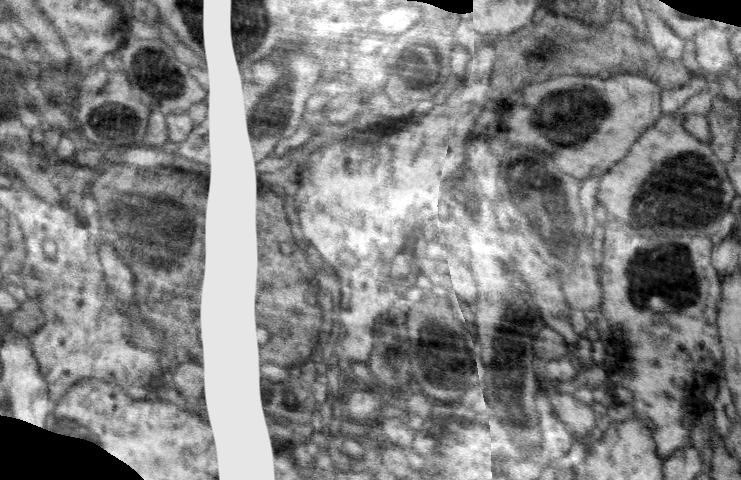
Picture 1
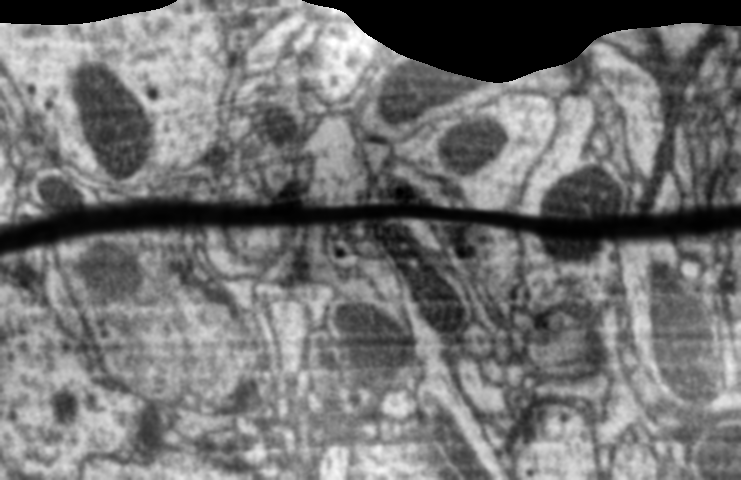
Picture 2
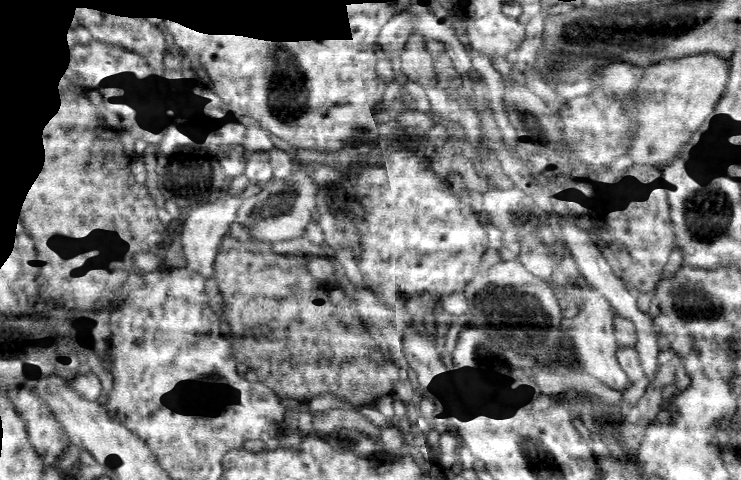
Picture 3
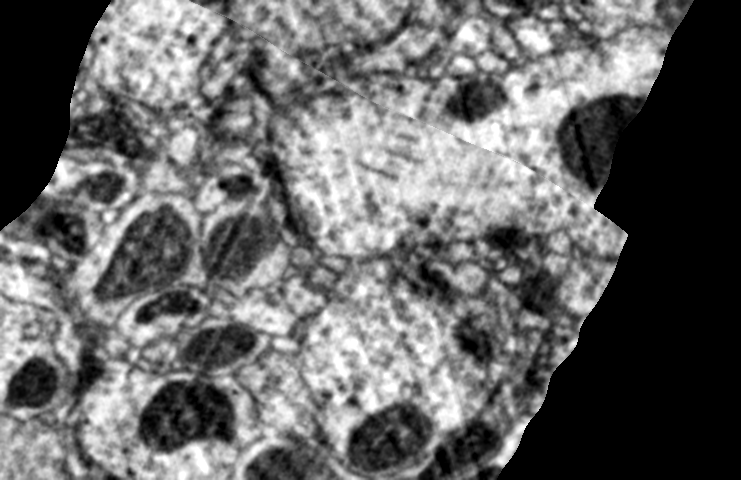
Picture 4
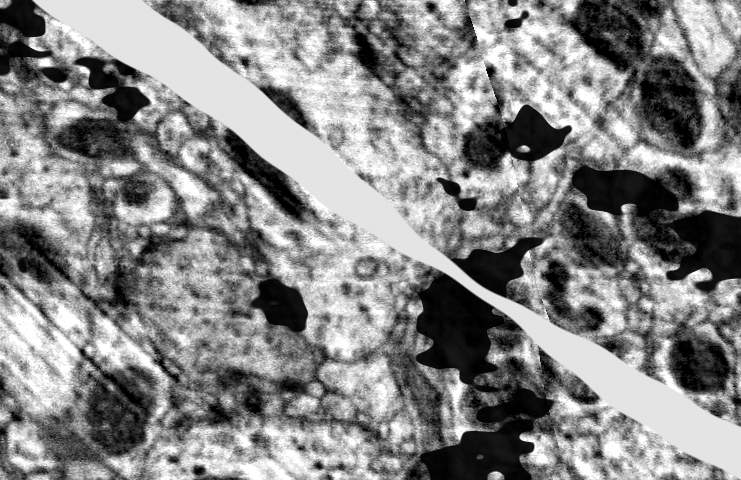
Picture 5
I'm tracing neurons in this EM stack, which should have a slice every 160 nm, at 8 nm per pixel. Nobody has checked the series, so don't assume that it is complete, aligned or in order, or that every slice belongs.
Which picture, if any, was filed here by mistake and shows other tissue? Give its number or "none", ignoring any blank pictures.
none

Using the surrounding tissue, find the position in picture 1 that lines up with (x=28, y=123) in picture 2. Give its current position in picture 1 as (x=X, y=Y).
(x=128, y=1)

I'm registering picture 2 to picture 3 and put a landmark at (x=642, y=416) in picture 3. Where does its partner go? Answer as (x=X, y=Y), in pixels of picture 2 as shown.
(x=507, y=433)

